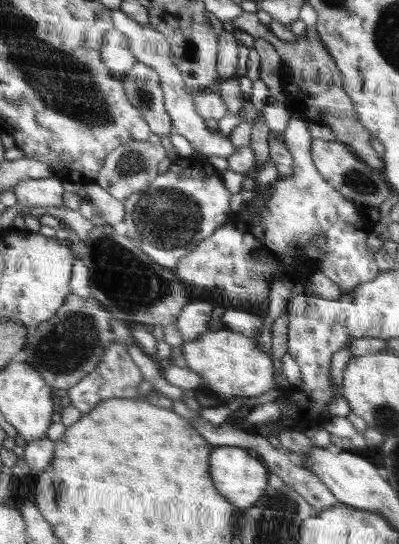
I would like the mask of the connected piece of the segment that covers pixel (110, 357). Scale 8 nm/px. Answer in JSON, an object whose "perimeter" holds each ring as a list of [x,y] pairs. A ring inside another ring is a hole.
{"perimeter":[[[112,343],[105,348],[99,365],[82,378],[78,384],[67,390],[71,400],[71,407],[78,408],[82,413],[90,412],[98,403],[113,398],[136,399],[141,397],[137,391],[138,385],[143,382],[142,372],[131,359],[129,347],[122,343]]]}

